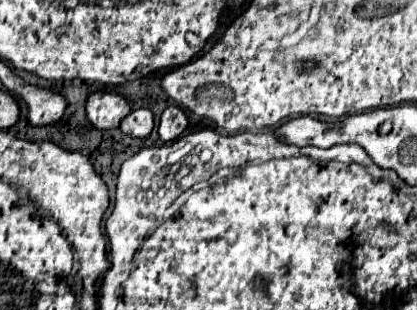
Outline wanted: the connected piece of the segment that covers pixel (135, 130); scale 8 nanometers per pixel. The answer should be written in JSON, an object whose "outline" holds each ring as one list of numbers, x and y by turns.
{"outline":[[136,109,120,123,122,133,130,137,148,137,152,127,154,127,154,121,152,121,150,109]]}

